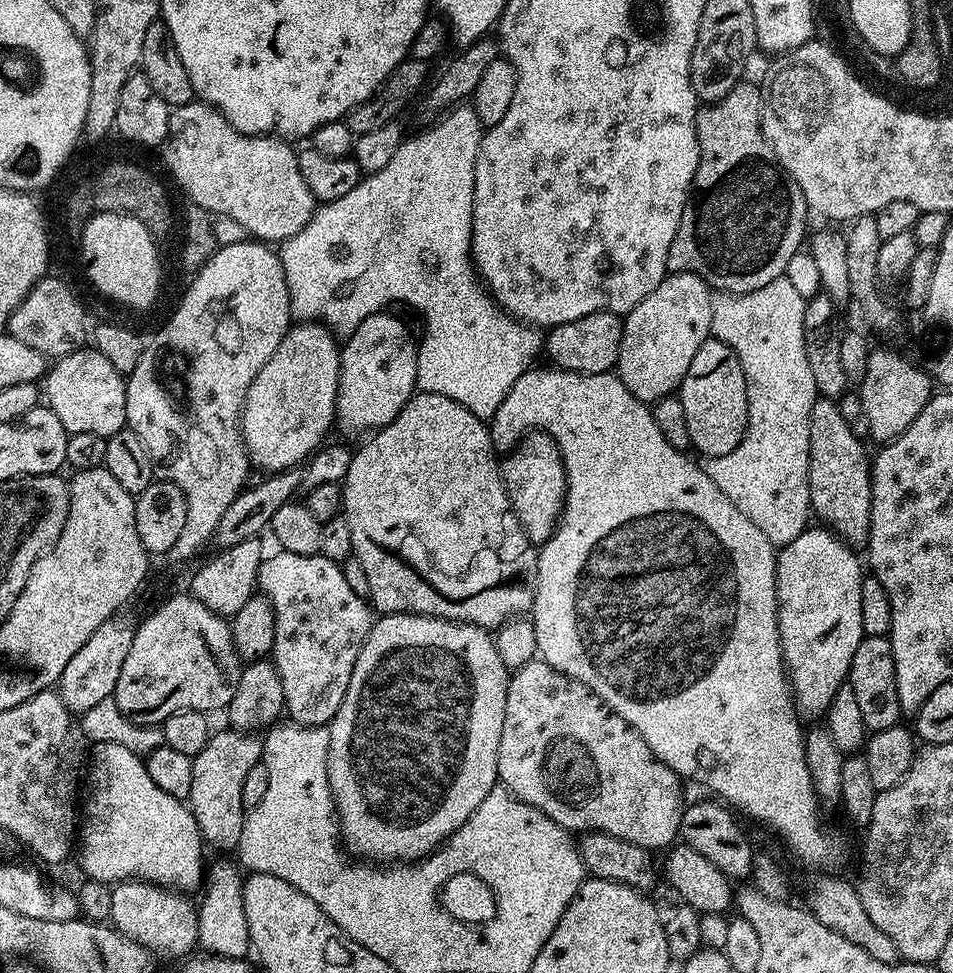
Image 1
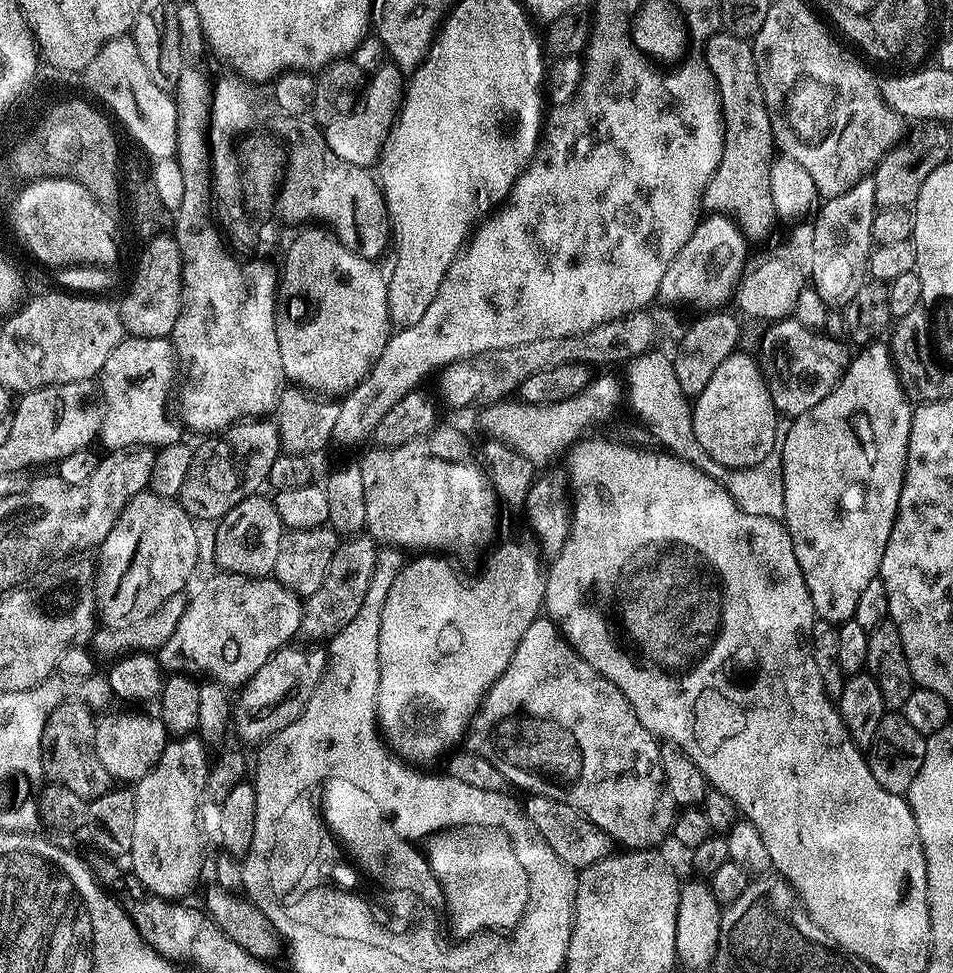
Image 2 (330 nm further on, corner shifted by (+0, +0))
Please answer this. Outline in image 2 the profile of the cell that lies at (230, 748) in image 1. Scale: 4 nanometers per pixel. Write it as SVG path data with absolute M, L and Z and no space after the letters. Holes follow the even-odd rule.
M285 646L276 651L243 685L240 701L234 704L234 726L240 731L244 740L256 740L263 742L269 740L278 730L290 726L294 718L302 714L306 702L310 702L310 694L318 686L324 672L328 669L329 653L320 646L308 646L312 648L292 648Z

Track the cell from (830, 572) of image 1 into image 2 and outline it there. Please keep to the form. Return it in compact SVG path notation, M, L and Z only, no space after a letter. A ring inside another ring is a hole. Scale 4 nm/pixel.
M877 342L863 345L857 352L860 353L849 359L848 368L834 390L805 416L797 416L789 423L792 425L785 436L783 433L778 448L786 490L782 523L790 534L794 558L798 558L798 566L802 566L802 578L806 578L817 617L837 626L855 617L862 590L880 575L882 554L886 554L886 542L890 542L890 530L902 498L914 411L891 347Z

